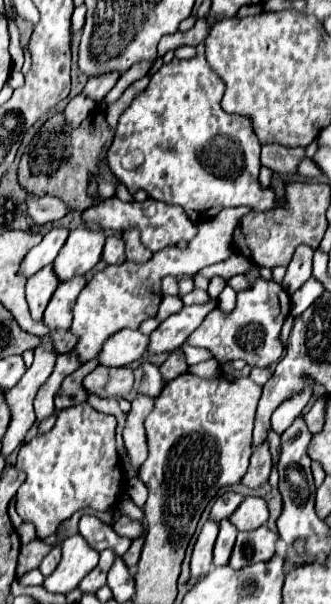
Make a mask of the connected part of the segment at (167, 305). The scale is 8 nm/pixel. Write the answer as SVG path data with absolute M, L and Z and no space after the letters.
M166 295L166 297L162 299L162 303L160 303L160 311L158 311L156 319L158 319L158 321L164 321L164 319L168 319L172 313L178 313L182 307L184 307L184 305L182 305L180 297L168 297L168 295Z

